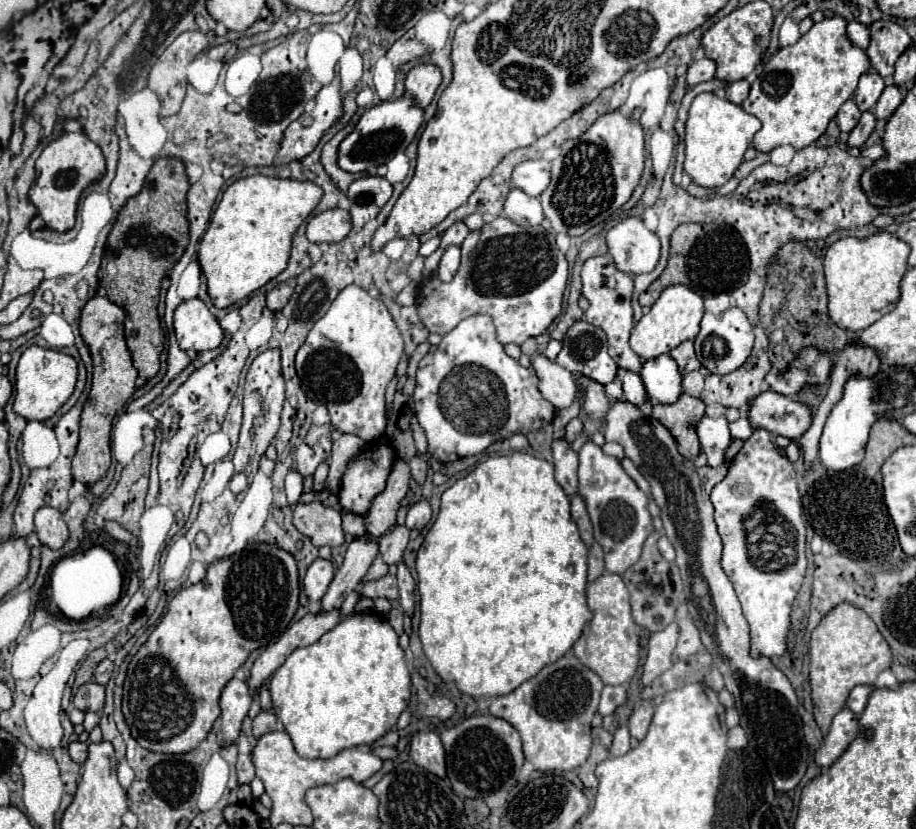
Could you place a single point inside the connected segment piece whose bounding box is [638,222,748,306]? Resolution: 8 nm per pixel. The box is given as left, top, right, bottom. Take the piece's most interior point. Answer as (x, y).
(715, 261)

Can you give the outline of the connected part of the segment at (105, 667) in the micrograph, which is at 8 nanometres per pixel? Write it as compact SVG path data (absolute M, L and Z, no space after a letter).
M104 658L104 660L98 664L98 668L94 670L94 678L96 678L98 684L106 684L106 682L110 680L110 676L112 676L112 662L110 662L108 658Z

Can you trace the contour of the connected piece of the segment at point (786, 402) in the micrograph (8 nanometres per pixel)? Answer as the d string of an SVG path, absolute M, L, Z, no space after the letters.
M768 390L752 400L748 418L754 428L762 426L774 436L778 434L798 440L810 428L812 410L810 406L802 406L798 400Z

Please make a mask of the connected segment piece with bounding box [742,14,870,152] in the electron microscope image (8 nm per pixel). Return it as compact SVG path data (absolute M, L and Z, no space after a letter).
M834 14L832 18L824 18L822 22L816 22L796 44L780 48L764 64L762 74L754 80L750 88L750 96L742 102L742 108L748 114L754 114L762 122L762 128L754 134L752 146L758 152L770 152L782 144L790 144L796 150L810 146L824 134L828 122L836 116L838 108L848 98L852 98L858 86L858 78L868 70L870 70L870 60L866 58L866 52L862 48L852 44L850 38L846 38L846 20L842 16Z

